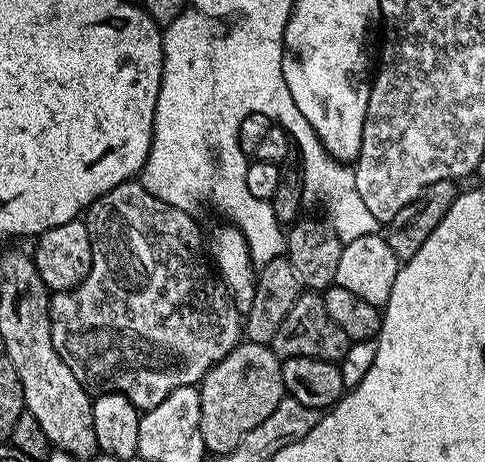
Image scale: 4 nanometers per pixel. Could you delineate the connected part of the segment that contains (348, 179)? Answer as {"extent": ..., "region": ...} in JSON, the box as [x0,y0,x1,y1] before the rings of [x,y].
{"extent":[254,107,382,244],"region":[[[254,107],[254,113],[262,113],[273,124],[284,128],[292,140],[298,159],[308,159],[308,187],[316,187],[316,195],[320,195],[319,206],[325,211],[326,221],[334,229],[341,243],[346,244],[358,237],[377,234],[382,224],[379,219],[370,213],[370,208],[362,201],[358,194],[358,181],[356,172],[349,164],[340,162],[331,155],[322,145],[318,133],[314,133],[314,125],[302,117],[302,113],[294,115],[280,115],[280,107]]]}

